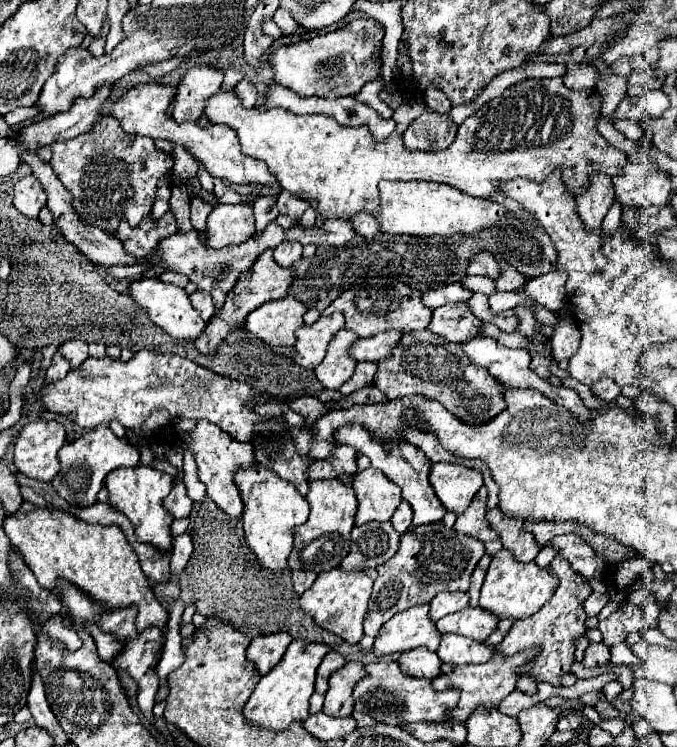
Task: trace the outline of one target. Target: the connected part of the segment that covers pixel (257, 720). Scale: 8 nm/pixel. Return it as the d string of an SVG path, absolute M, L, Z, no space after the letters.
M292 640L284 658L280 664L270 670L266 676L260 678L258 686L254 688L248 704L244 706L244 716L248 722L256 726L264 726L268 730L284 730L288 728L294 720L304 722L308 718L308 708L310 708L310 696L314 694L314 680L316 680L316 670L330 650L328 644L320 642L306 642L306 640Z

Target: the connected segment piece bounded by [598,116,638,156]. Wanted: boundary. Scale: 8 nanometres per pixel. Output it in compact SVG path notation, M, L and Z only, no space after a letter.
M600 116L600 120L598 120L598 132L612 144L612 146L616 146L616 148L622 148L628 156L630 154L634 154L636 150L638 150L638 144L634 144L634 142L630 142L628 138L624 138L614 126L612 126L612 122L610 122L610 118L606 118L606 116Z

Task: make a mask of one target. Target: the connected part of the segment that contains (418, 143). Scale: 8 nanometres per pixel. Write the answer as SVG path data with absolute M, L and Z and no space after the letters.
M426 110L408 126L402 138L408 148L442 150L450 142L454 142L456 132L458 132L458 126L452 122L452 118Z

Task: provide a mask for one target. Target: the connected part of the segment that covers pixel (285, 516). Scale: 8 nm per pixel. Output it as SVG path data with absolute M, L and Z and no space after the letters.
M258 464L246 470L236 470L234 482L242 494L244 512L242 512L242 524L246 542L260 560L260 564L268 570L288 570L286 558L292 548L292 528L306 522L310 514L308 502L300 496L300 492L294 488L294 484L282 480L274 474L274 470Z

